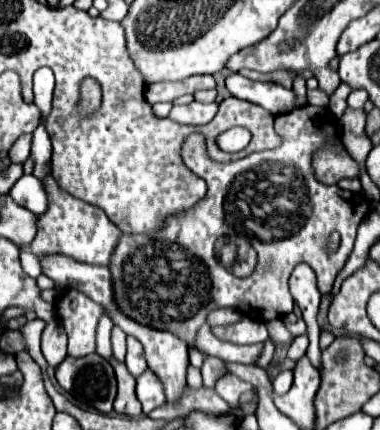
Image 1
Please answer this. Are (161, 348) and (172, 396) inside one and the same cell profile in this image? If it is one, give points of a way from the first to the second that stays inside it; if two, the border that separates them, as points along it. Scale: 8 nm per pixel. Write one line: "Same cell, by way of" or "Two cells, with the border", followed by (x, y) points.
Same cell, by way of (172, 372)

